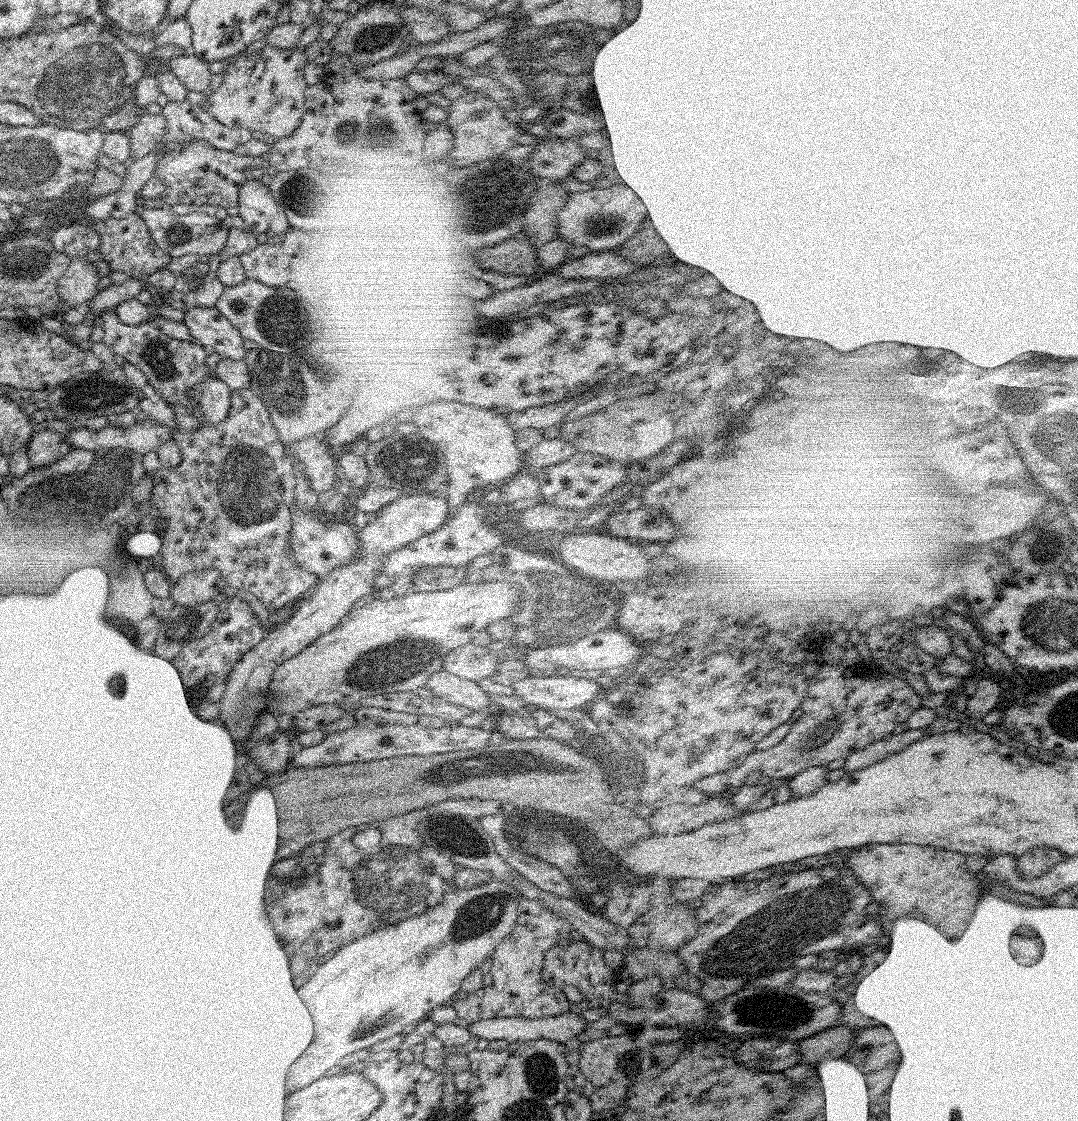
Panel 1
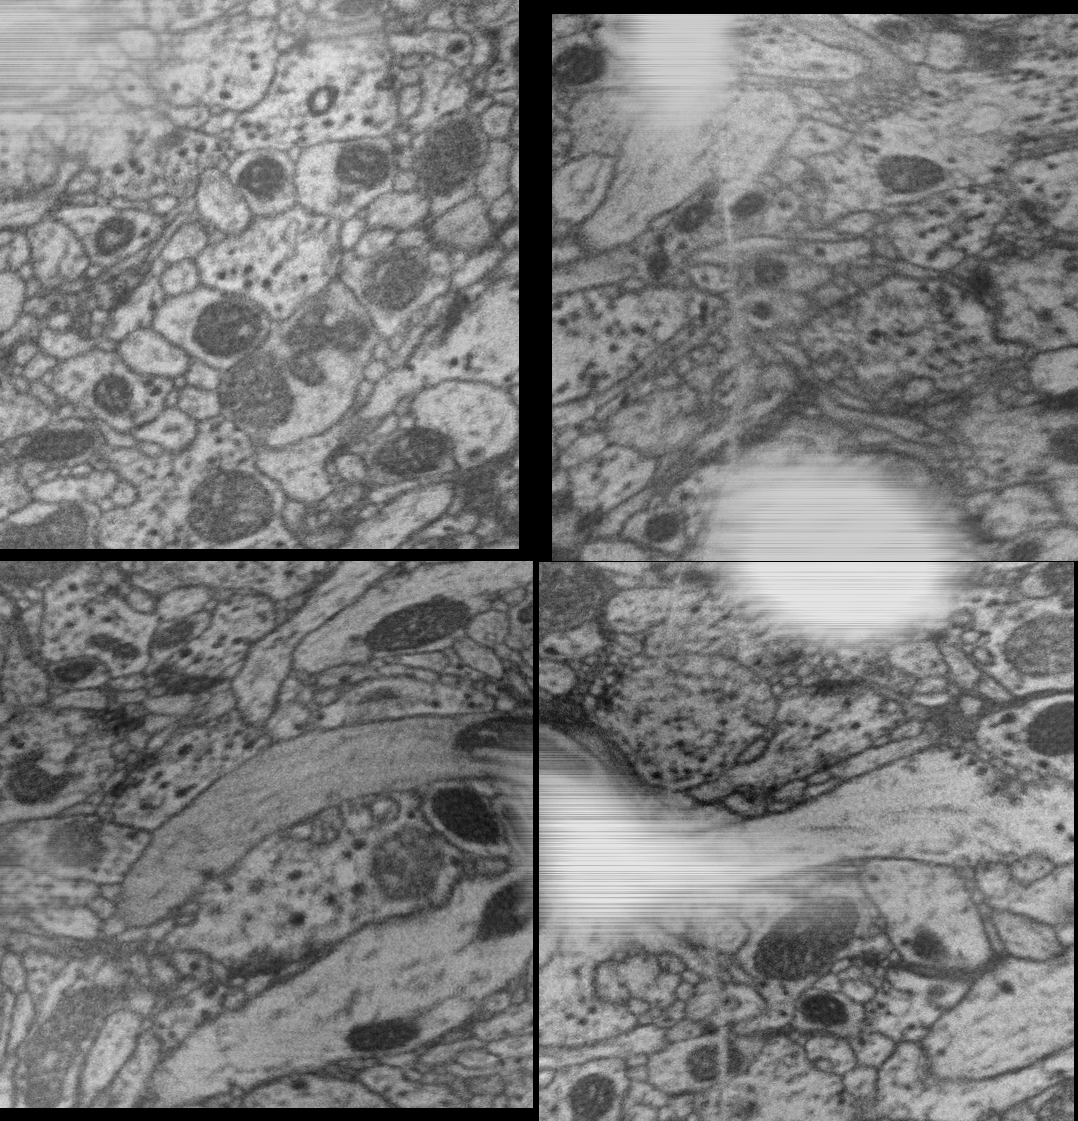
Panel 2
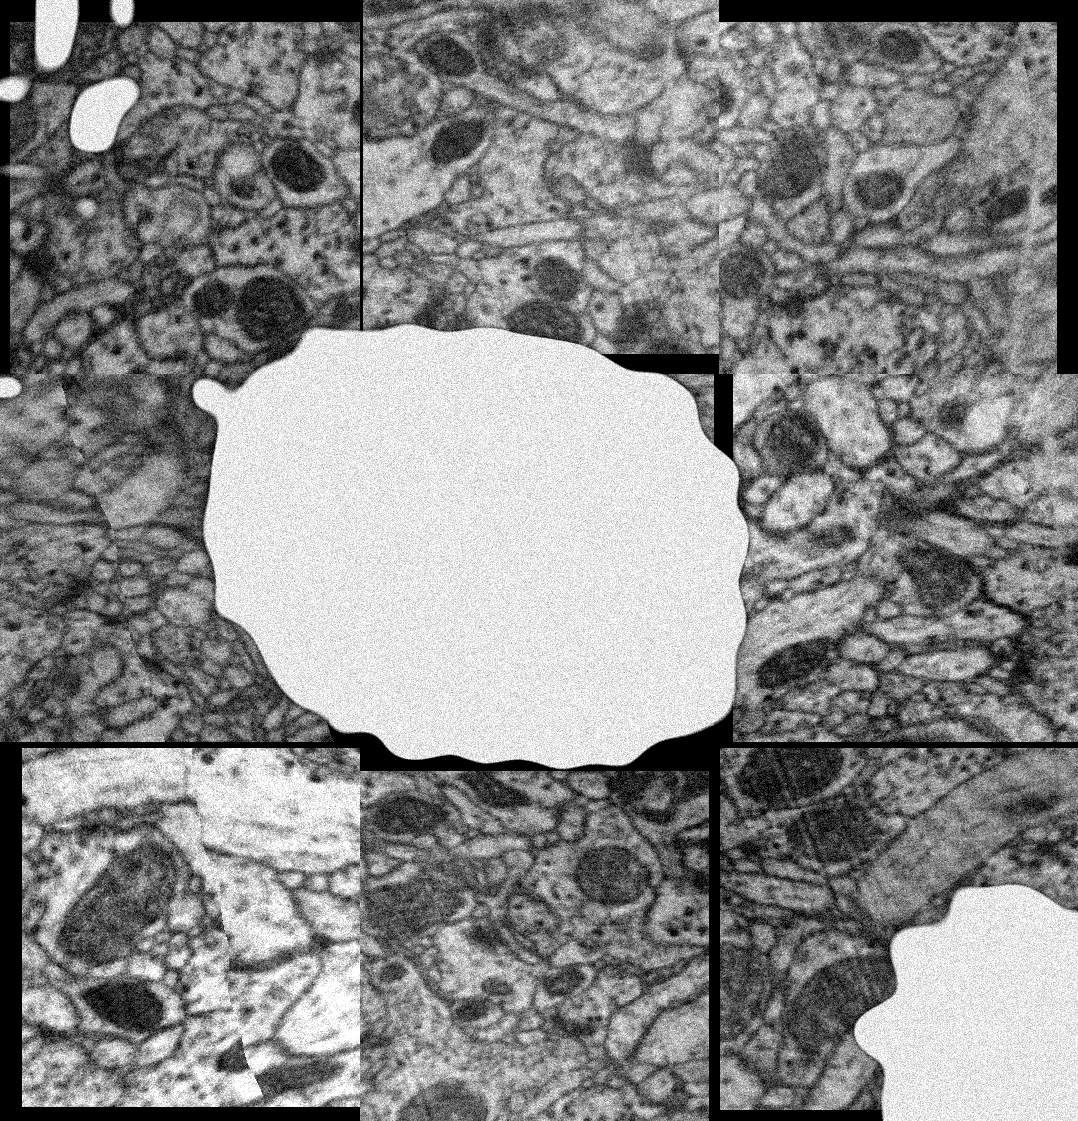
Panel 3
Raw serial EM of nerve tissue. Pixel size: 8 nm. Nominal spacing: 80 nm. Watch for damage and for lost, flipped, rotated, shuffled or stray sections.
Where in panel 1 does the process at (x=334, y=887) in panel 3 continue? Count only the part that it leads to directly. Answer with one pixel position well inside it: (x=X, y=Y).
(x=1038, y=863)

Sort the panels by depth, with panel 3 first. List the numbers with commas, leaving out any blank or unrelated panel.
3, 1, 2

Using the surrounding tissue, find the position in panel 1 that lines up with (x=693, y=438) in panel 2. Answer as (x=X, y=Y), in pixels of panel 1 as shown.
(x=667, y=440)

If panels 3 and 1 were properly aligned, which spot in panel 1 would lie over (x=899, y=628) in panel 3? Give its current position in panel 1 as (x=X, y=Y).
(x=506, y=647)

